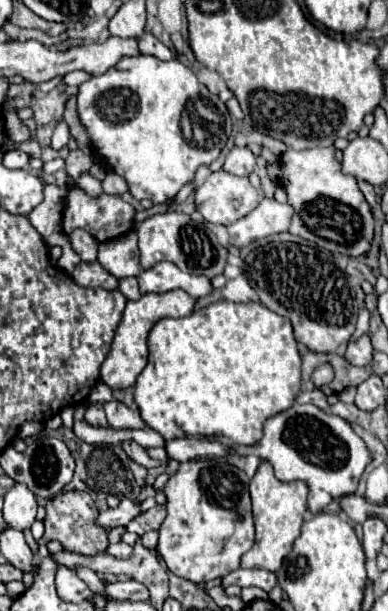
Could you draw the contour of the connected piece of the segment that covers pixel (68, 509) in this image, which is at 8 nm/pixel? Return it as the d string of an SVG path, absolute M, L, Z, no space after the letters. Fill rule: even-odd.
M62 492L52 500L48 500L46 504L46 518L44 518L46 532L40 538L40 544L58 540L64 546L64 550L80 552L80 554L100 554L106 550L108 540L106 540L106 530L94 524L96 516L98 516L98 508L94 506L88 492Z

